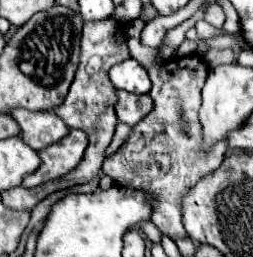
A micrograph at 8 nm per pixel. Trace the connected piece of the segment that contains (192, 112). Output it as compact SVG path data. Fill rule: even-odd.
M132 20L124 28L124 38L130 50L130 56L136 58L142 66L148 68L152 90L150 96L154 100L154 110L136 124L128 136L128 140L116 150L112 156L104 160L104 174L108 174L118 186L144 190L152 196L154 212L152 222L158 226L158 230L166 236L184 236L182 220L180 220L180 198L206 174L214 172L228 150L226 140L216 142L212 148L204 150L202 142L202 124L198 118L198 110L202 106L202 86L208 76L208 66L198 56L184 56L180 60L172 60L166 64L174 66L156 66L154 56L156 48L144 48L140 44L140 28L144 28L144 22ZM176 64L196 64L196 66L176 66Z

